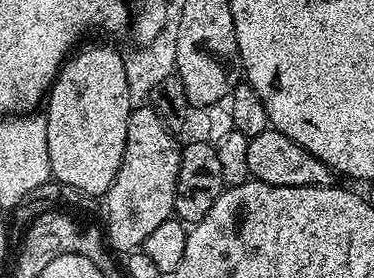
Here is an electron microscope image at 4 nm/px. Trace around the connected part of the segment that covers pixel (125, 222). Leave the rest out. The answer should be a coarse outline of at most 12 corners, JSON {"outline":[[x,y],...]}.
{"outline":[[130,112],[104,238],[125,256],[174,214],[182,146]]}

